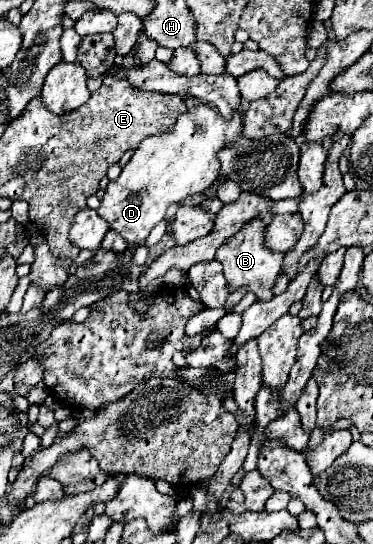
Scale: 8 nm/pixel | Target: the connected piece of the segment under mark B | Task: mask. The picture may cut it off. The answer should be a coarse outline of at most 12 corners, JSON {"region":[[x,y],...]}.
{"region":[[260,221],[216,253],[230,293],[274,297],[282,253],[264,247]]}

